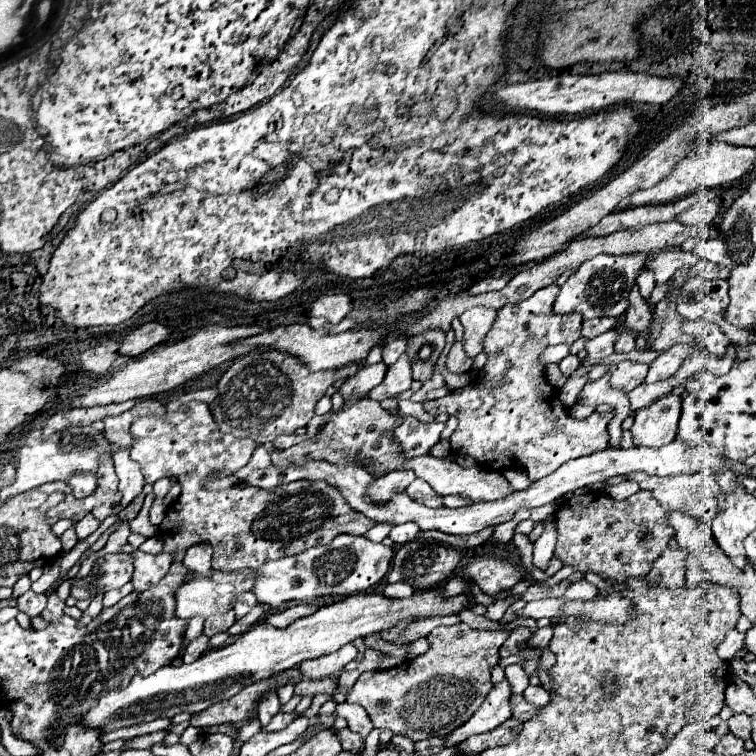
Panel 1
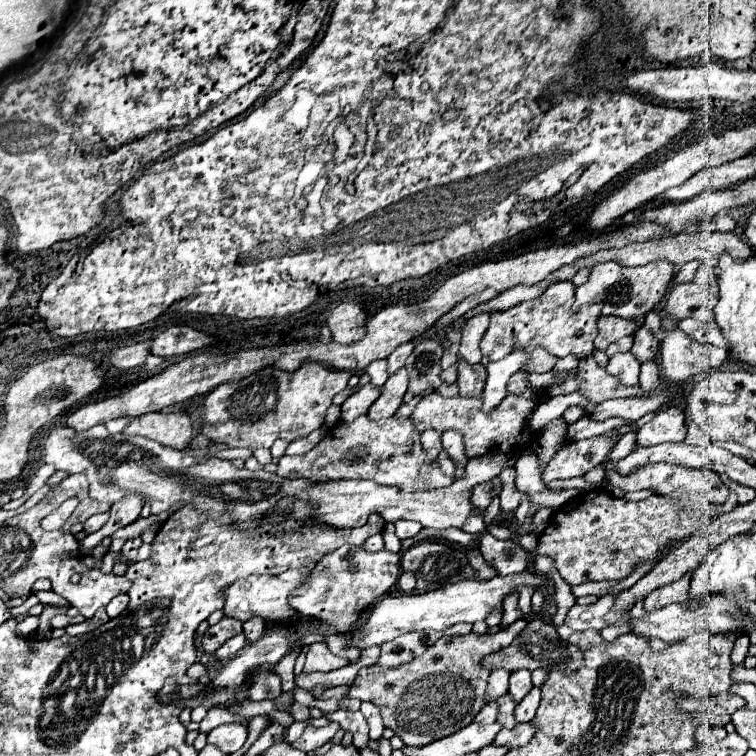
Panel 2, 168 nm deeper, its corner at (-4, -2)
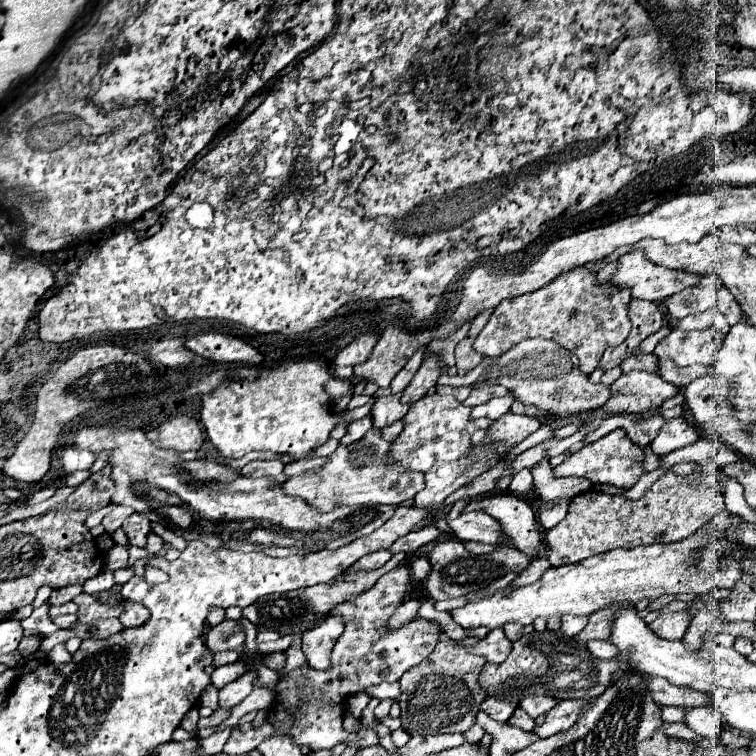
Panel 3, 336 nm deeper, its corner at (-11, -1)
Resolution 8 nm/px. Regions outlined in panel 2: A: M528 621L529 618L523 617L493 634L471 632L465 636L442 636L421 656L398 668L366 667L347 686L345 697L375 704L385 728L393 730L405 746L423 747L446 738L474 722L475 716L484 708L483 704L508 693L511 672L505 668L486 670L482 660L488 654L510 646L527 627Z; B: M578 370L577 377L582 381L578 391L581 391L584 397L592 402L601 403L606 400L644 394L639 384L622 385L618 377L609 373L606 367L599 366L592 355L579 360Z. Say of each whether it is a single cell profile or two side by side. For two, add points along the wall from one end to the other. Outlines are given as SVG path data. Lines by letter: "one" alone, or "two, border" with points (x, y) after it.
A: two, border (490, 671), (486, 678), (485, 703)
B: one

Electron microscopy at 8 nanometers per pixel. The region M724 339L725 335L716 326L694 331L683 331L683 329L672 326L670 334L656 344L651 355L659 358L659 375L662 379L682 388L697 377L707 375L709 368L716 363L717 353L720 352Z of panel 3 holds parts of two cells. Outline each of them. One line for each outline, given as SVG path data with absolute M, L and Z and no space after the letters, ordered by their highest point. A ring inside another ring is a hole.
M672 326L670 334L656 344L651 355L669 358L678 367L700 364L712 368L724 339L725 335L716 326L694 331Z
M659 358L660 372L662 379L669 381L672 385L677 385L682 388L689 385L691 381L707 375L709 367L696 364L695 366L678 367L674 365L669 358Z

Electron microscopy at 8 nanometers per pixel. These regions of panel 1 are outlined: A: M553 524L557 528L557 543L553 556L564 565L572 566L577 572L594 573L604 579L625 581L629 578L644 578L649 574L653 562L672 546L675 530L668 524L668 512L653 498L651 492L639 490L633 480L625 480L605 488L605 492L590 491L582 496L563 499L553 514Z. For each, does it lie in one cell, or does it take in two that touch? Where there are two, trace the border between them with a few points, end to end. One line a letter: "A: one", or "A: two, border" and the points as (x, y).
A: two, border (638, 490), (628, 497), (619, 500), (604, 492)

